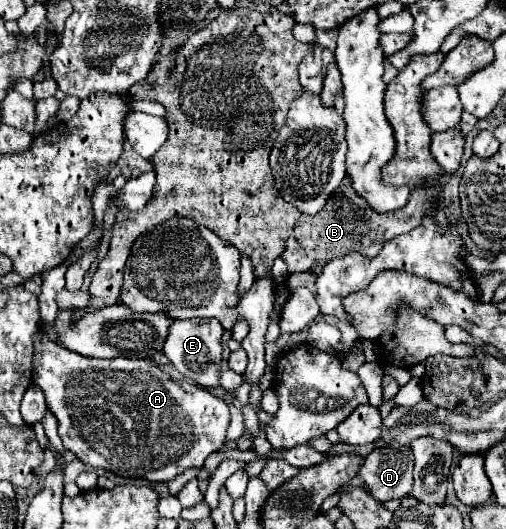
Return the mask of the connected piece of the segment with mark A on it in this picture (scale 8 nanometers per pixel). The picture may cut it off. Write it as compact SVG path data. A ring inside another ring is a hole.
M44 333L36 337L34 381L44 391L46 403L58 419L58 435L64 447L82 463L112 471L120 477L168 483L190 467L200 469L210 453L220 451L230 425L230 409L222 399L190 381L174 381L152 361L130 357L84 357L58 343L52 343Z

